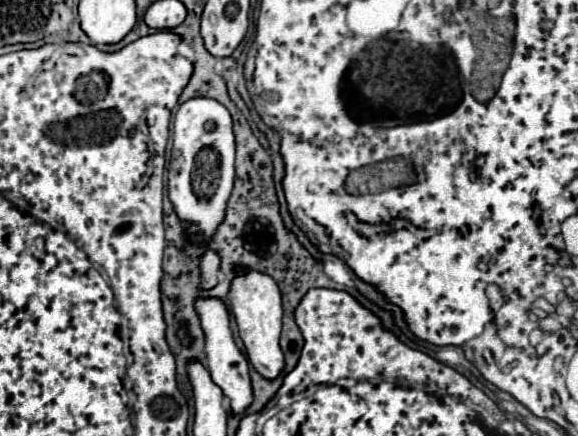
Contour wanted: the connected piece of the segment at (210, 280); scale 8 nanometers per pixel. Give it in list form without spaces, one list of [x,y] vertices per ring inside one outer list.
[[[207,251],[201,261],[201,275],[203,275],[203,289],[209,289],[217,283],[217,271],[219,271],[219,257],[213,251]]]

